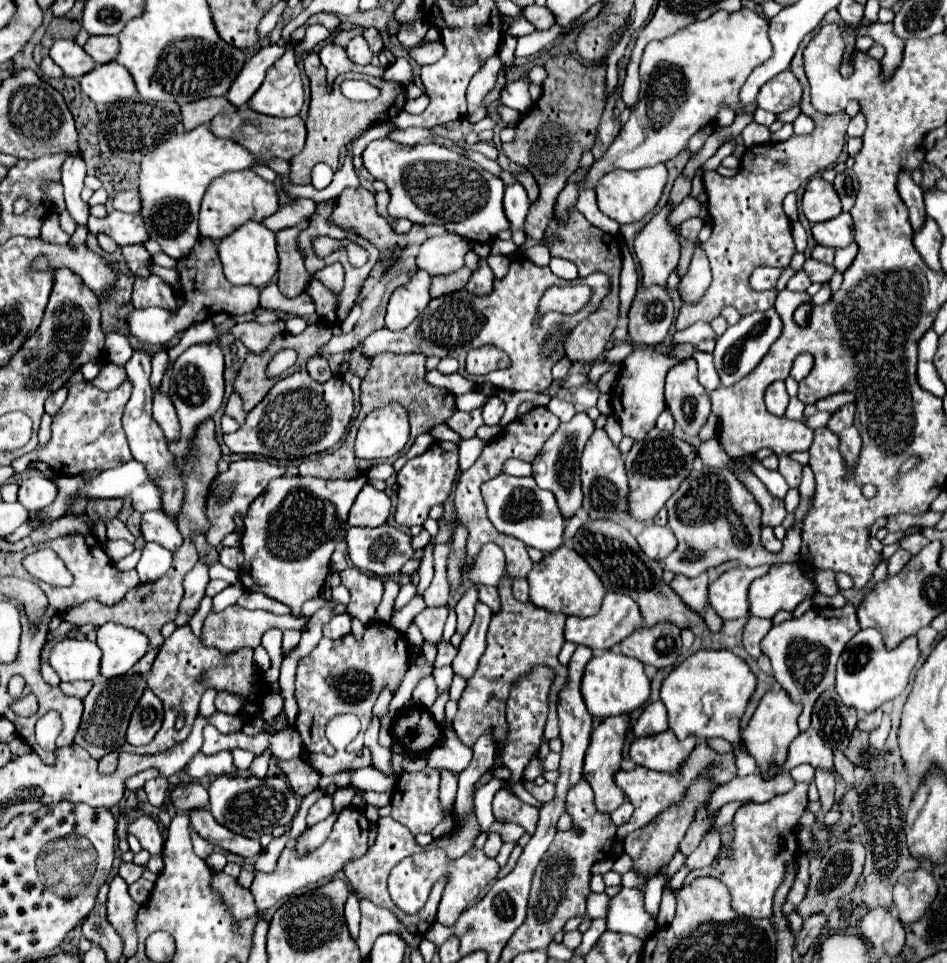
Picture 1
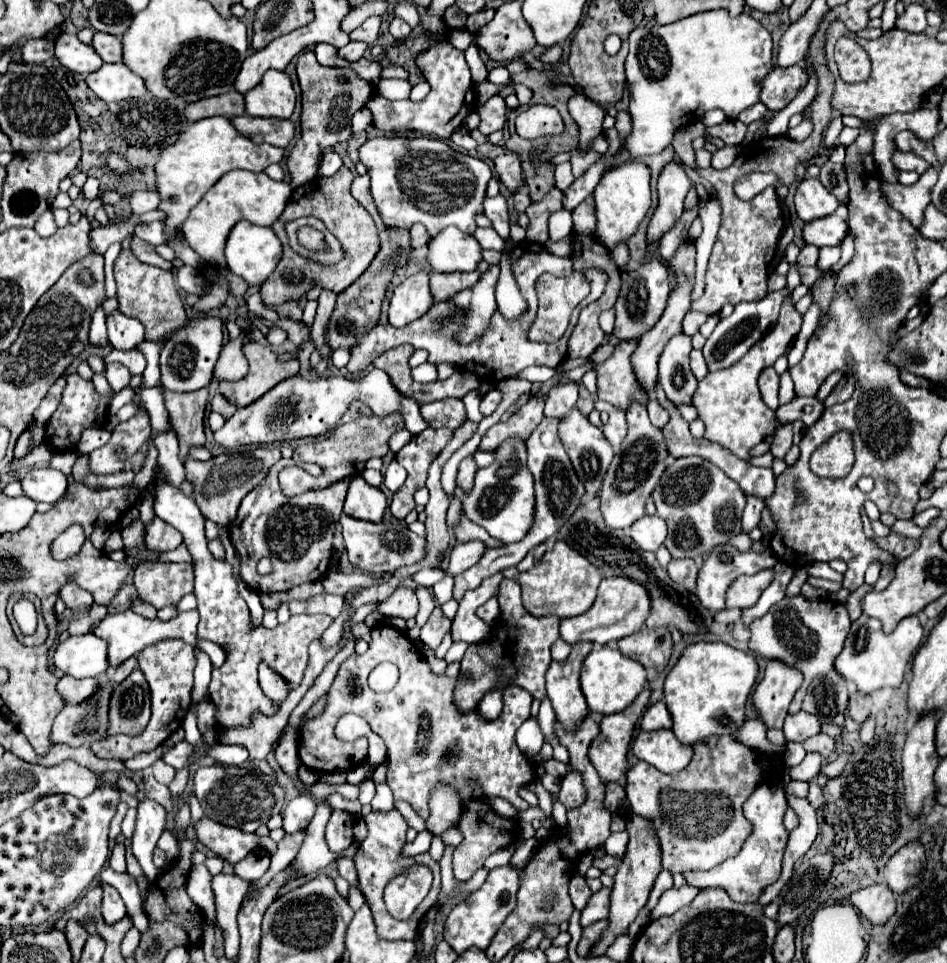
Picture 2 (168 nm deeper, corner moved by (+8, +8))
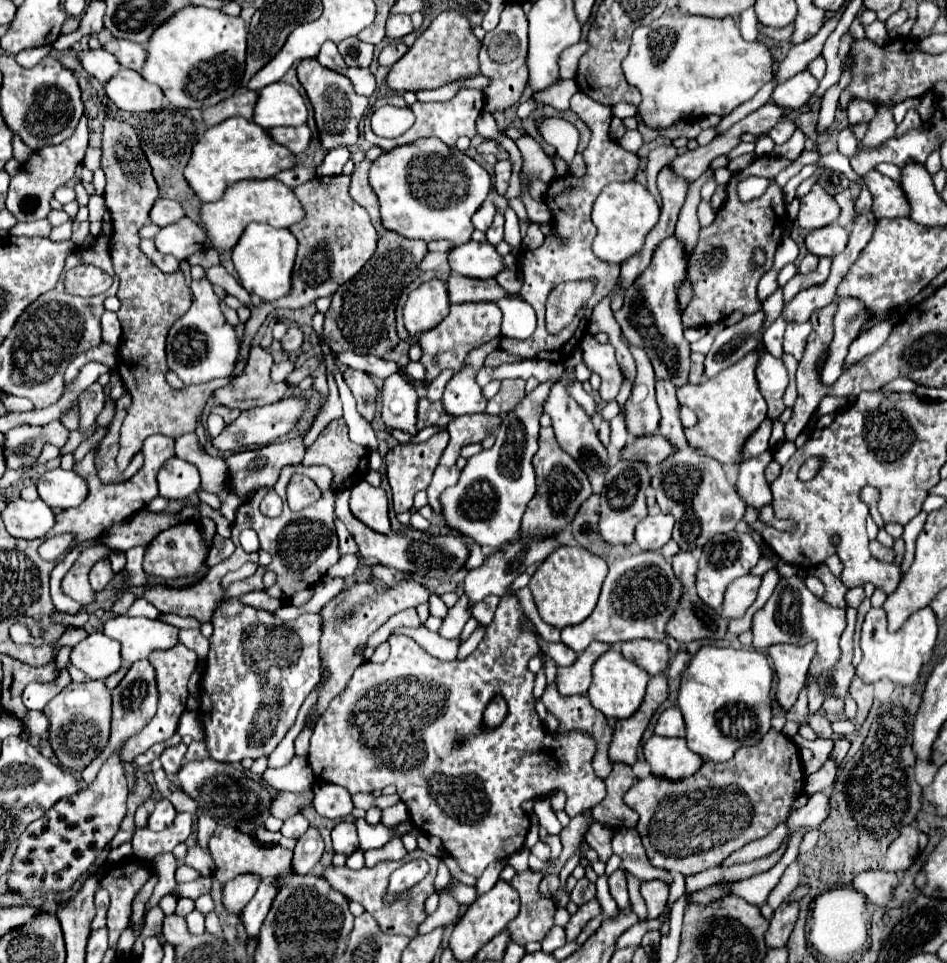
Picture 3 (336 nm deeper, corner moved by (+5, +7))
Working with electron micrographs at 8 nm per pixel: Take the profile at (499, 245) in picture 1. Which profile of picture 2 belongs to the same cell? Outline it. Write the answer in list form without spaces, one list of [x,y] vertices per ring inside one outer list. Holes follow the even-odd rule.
[[[503,194],[485,198],[485,216],[493,222],[493,228],[503,240],[509,240],[509,208]]]

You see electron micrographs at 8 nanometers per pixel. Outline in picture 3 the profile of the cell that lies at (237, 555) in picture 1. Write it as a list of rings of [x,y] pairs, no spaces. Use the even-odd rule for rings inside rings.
[[[216,535],[214,541],[212,541],[212,547],[210,547],[210,555],[208,555],[206,565],[208,565],[208,567],[214,567],[214,565],[218,565],[220,561],[228,559],[232,553],[234,553],[234,543],[232,543],[232,539],[224,539],[224,537]]]

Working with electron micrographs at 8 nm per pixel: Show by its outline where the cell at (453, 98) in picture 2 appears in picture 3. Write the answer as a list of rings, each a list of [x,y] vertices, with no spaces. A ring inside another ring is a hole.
[[[462,89],[454,99],[446,101],[446,103],[414,103],[412,106],[414,115],[416,115],[416,123],[412,125],[412,129],[408,129],[402,137],[398,139],[382,139],[378,135],[372,133],[370,125],[370,115],[379,107],[391,102],[398,102],[397,96],[388,98],[382,97],[377,99],[376,103],[369,108],[368,115],[364,120],[364,139],[372,145],[378,145],[382,151],[390,151],[394,147],[400,147],[400,145],[408,145],[416,139],[422,139],[422,137],[438,137],[440,141],[444,141],[448,147],[454,147],[456,139],[466,135],[466,137],[474,137],[476,135],[476,117],[482,113],[484,109],[484,97],[482,97],[482,91],[474,91],[474,89]]]

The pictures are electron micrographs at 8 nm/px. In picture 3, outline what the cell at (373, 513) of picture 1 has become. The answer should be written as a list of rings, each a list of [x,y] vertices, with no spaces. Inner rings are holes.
[[[360,481],[352,489],[350,509],[356,519],[360,519],[370,529],[388,535],[390,521],[388,521],[388,497],[386,491],[380,487],[372,487],[366,481]]]

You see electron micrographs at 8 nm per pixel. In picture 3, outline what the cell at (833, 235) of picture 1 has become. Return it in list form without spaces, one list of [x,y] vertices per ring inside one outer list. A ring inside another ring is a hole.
[[[834,223],[826,225],[826,229],[814,229],[806,235],[806,249],[816,257],[836,257],[838,253],[844,251],[846,243],[848,243],[848,231],[840,225],[834,225]]]

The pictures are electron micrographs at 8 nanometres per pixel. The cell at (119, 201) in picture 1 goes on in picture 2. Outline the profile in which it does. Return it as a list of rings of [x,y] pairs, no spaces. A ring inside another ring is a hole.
[[[135,190],[129,194],[129,208],[133,214],[145,214],[157,208],[157,192],[149,192],[149,190]]]

